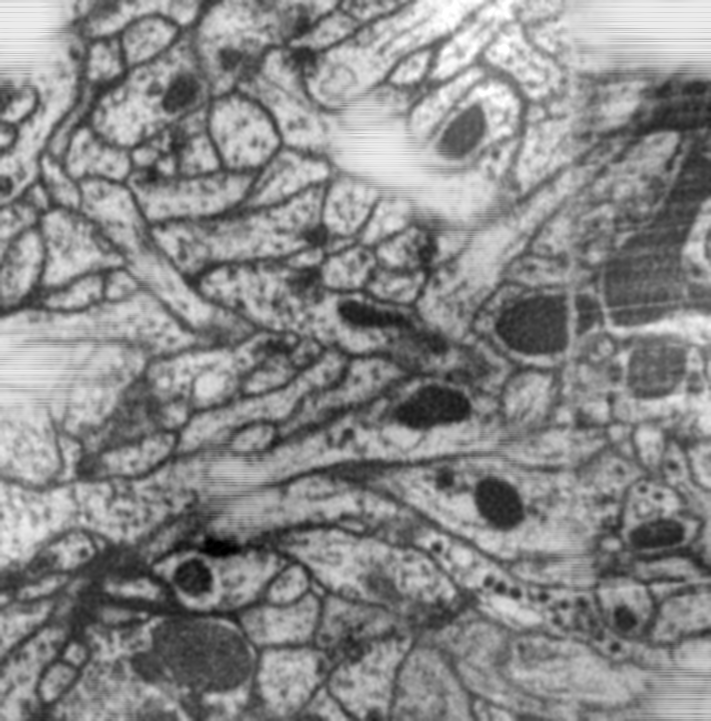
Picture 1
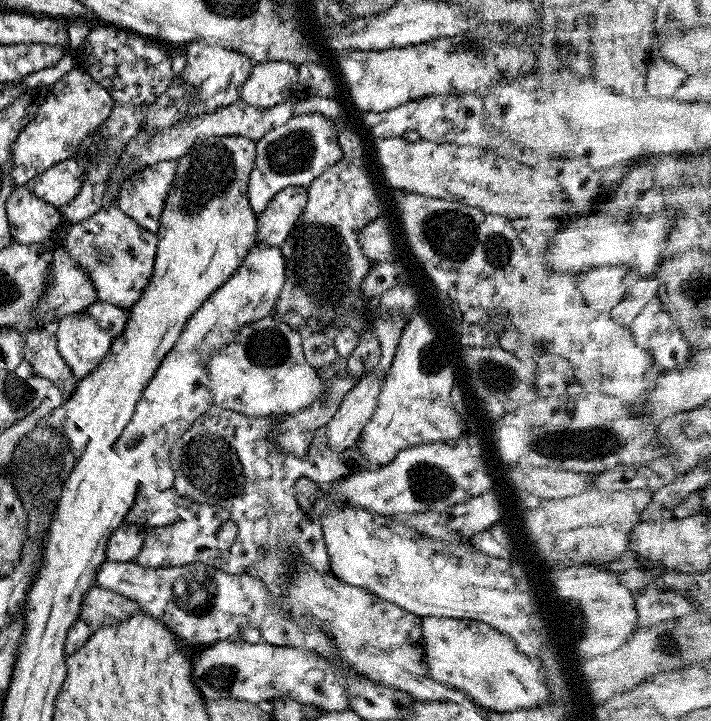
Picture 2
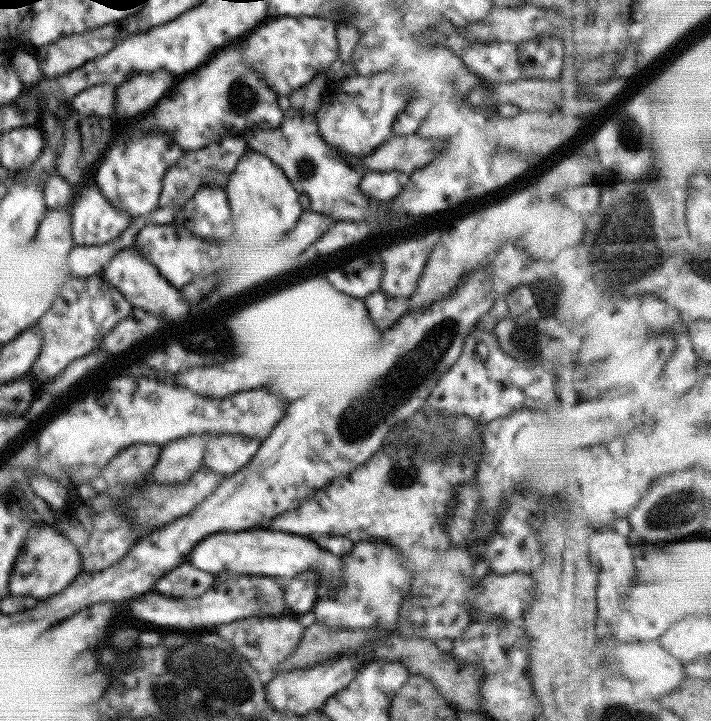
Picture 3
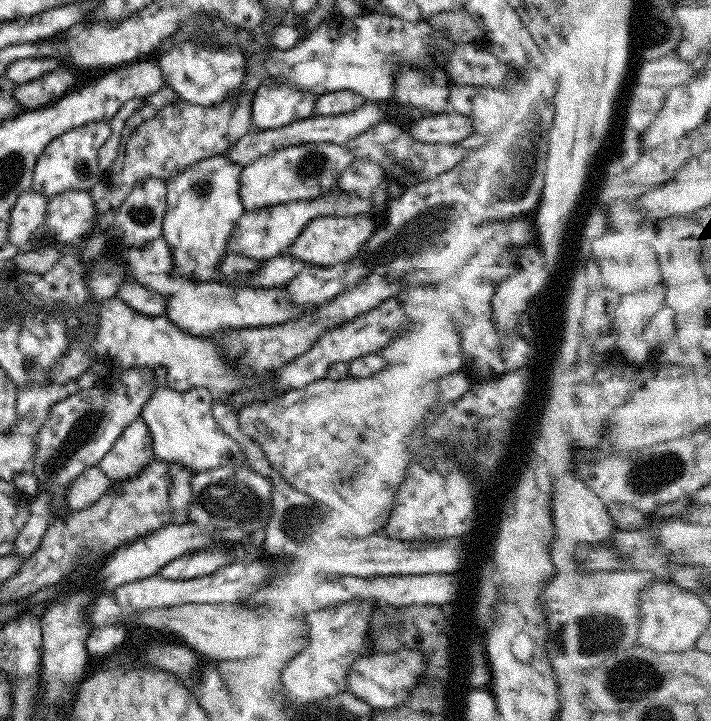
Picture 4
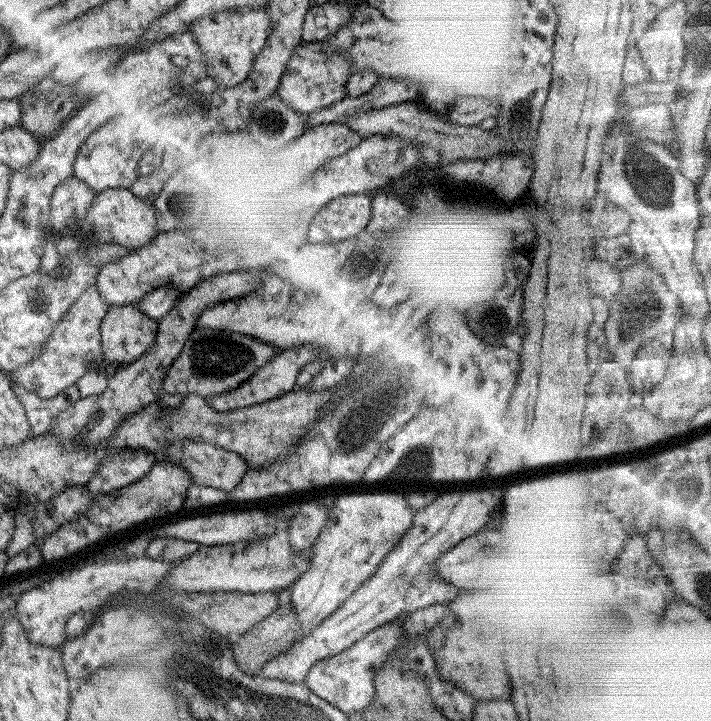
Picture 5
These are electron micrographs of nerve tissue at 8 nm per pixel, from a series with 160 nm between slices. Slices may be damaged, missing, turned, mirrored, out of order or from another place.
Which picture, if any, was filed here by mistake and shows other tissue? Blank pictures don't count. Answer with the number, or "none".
none

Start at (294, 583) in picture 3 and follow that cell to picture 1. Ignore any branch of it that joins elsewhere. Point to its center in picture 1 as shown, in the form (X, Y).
(292, 583)

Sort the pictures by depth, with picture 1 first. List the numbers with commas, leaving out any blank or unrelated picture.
1, 3, 5, 4, 2

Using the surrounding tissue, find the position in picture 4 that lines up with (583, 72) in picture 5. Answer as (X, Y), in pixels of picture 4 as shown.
(599, 67)

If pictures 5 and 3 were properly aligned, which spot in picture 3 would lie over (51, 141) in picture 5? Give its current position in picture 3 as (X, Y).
(63, 170)

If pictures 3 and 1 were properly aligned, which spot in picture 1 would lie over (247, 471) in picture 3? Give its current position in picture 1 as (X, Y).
(243, 458)

